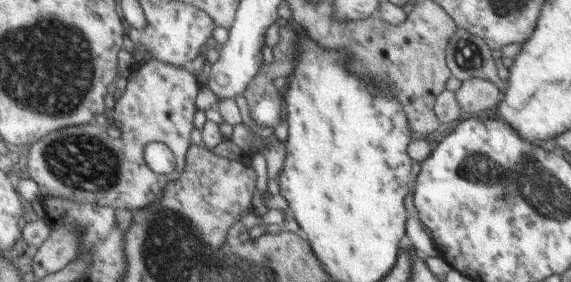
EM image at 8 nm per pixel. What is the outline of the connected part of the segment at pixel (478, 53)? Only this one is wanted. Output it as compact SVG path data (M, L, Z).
M455 29L449 43L446 43L445 63L457 81L462 82L471 78L499 81L491 50L483 39L466 29Z

